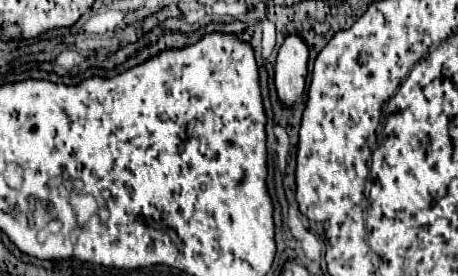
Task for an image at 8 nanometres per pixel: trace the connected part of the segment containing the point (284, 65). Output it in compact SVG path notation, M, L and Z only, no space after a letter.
M287 37L279 49L275 61L275 87L283 107L293 107L303 91L307 77L307 59L309 49L301 37Z

